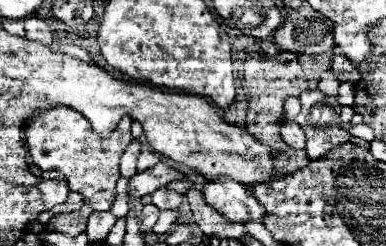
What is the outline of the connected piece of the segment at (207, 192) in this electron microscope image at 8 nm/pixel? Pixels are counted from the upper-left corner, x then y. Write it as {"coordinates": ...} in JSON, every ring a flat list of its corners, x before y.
{"coordinates":[[219,178,217,182,209,180,205,184,203,198,231,222,263,222,267,216,265,206,257,202,249,188,241,186,239,182,229,182,229,178]]}

